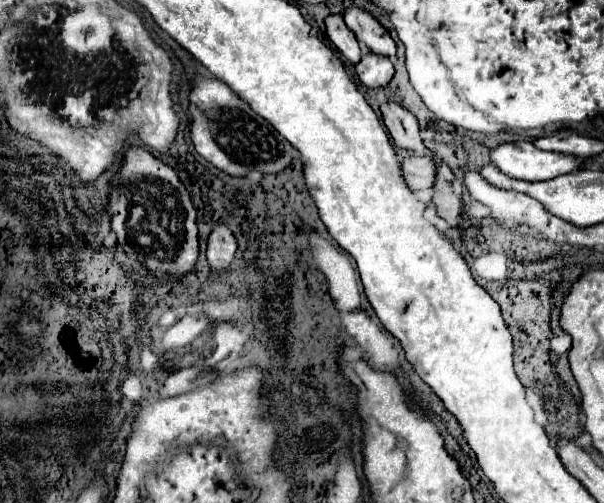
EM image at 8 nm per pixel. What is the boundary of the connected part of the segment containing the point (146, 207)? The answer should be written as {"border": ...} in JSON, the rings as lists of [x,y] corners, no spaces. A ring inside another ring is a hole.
{"border":[[[131,148],[111,186],[111,228],[123,250],[139,256],[149,272],[173,276],[191,272],[199,254],[195,208],[175,170],[151,156],[145,148]]]}

